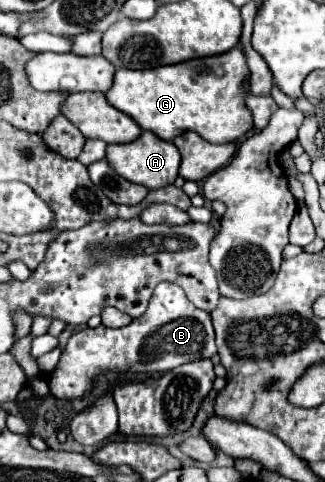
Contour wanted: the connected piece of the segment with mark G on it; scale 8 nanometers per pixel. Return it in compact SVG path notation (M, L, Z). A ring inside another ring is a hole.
M239 48L229 52L193 58L179 64L157 66L149 70L117 70L113 86L105 92L107 102L131 116L141 130L155 132L161 140L193 130L207 142L235 142L253 128L251 112L245 106L243 80L249 74L245 54Z

